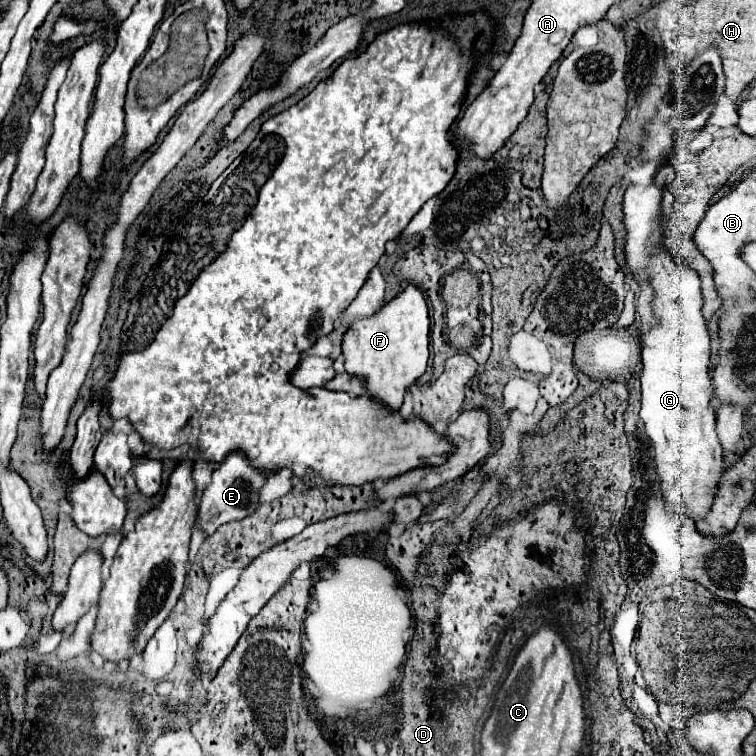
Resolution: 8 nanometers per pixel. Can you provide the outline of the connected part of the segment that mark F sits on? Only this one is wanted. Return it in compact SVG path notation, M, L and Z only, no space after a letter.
M410 284L392 302L384 304L374 316L356 320L344 334L342 352L346 360L346 372L364 380L366 396L372 396L382 406L388 406L390 412L398 412L404 394L426 370L430 354L428 332L430 318L424 294L414 284Z

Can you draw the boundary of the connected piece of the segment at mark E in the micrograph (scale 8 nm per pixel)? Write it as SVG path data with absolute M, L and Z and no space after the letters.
M240 452L230 454L230 458L226 458L226 462L222 462L212 472L212 482L200 498L200 510L196 514L194 526L202 524L202 532L206 536L212 536L218 526L246 518L248 514L252 514L258 508L258 492L264 486L264 482L266 482L266 474L262 474L254 466L250 466L246 456L242 456Z

